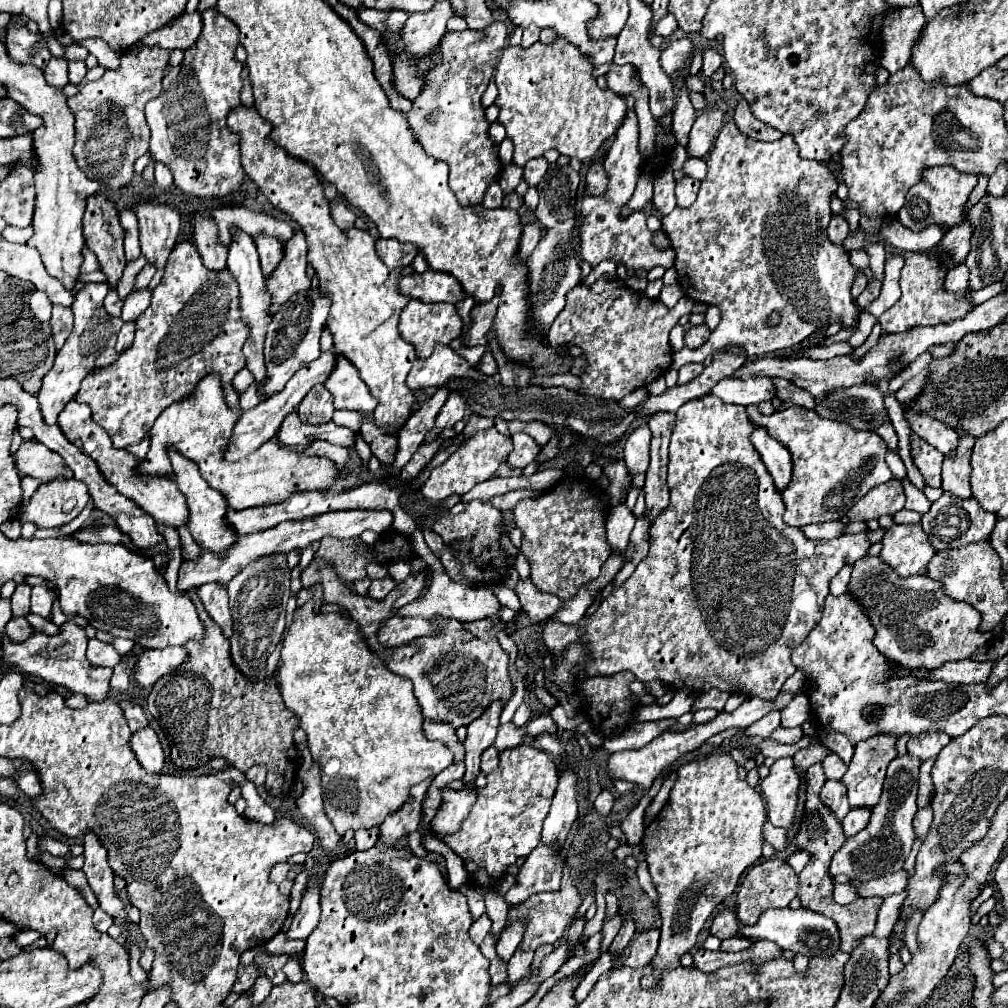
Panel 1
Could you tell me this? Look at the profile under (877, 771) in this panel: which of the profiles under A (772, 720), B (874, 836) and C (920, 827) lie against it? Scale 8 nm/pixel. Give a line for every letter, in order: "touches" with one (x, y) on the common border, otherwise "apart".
A: apart
B: touches (883, 782)
C: apart

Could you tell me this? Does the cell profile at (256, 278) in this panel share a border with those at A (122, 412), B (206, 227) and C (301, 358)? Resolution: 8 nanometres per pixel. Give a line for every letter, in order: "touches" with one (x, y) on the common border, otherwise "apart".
A: touches (240, 316)
B: touches (227, 257)
C: touches (264, 357)

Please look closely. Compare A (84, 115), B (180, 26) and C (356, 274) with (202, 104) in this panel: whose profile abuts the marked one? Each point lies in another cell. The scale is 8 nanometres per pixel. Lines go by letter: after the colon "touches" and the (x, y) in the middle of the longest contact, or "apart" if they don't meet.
A: touches (145, 107)
B: touches (199, 35)
C: touches (239, 138)

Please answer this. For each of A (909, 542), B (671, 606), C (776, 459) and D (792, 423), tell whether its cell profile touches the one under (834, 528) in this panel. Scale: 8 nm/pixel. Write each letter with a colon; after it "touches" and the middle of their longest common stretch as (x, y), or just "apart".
A: apart
B: touches (820, 538)
C: apart
D: touches (820, 522)

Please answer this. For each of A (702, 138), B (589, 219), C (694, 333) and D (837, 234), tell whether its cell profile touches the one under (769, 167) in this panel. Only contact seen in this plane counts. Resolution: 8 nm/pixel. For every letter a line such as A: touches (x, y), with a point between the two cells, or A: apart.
A: touches (715, 138)
B: touches (674, 254)
C: touches (701, 345)
D: touches (827, 235)

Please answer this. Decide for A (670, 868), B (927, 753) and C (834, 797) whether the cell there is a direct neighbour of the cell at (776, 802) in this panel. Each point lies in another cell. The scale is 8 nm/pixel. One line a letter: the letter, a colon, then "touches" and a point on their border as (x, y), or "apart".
A: touches (764, 802)
B: apart
C: apart

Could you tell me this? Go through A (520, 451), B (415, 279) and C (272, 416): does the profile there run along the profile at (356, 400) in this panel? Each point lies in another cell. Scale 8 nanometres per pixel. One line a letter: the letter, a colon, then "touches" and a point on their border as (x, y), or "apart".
A: apart
B: apart
C: touches (332, 368)

